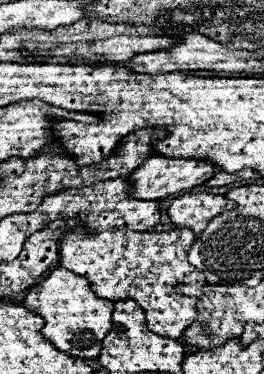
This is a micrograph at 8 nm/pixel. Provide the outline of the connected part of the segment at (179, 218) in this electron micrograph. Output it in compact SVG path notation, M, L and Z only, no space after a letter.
M186 192L172 200L168 206L168 216L174 226L190 228L200 234L208 222L224 210L232 210L236 204L220 194L210 192Z

